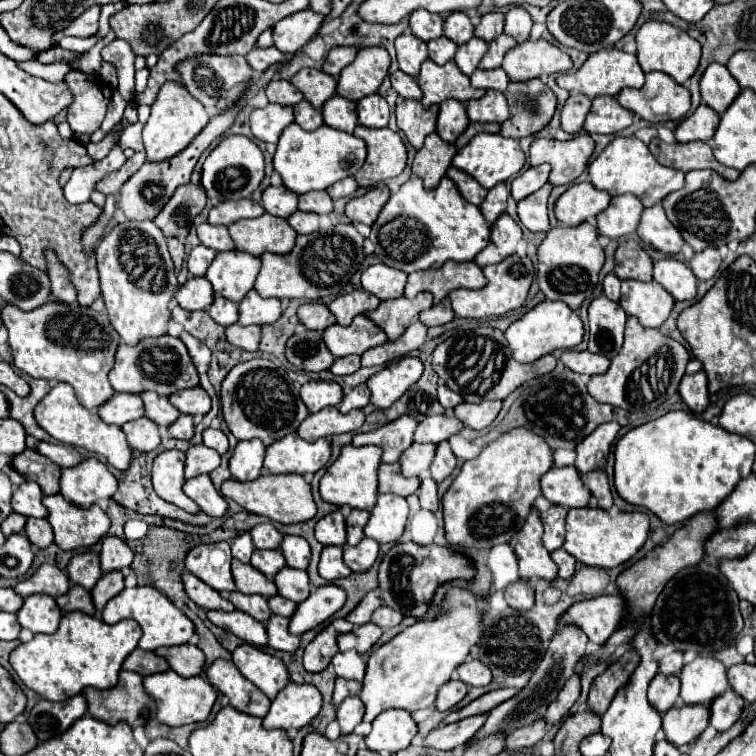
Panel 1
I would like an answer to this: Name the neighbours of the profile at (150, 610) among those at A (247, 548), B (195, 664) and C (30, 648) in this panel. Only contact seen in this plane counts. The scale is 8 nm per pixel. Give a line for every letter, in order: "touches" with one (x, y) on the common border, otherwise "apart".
A: apart
B: touches (171, 645)
C: touches (123, 619)

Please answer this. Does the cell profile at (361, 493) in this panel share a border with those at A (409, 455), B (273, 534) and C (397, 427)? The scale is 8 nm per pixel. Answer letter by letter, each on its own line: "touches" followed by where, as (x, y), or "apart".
A: apart
B: apart
C: touches (370, 444)

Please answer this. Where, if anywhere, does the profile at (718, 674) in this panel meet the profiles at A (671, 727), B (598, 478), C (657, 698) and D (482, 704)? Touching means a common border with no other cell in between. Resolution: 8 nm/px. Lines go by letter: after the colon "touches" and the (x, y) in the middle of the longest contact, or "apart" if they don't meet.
A: touches (694, 705)
B: apart
C: touches (679, 688)
D: apart

